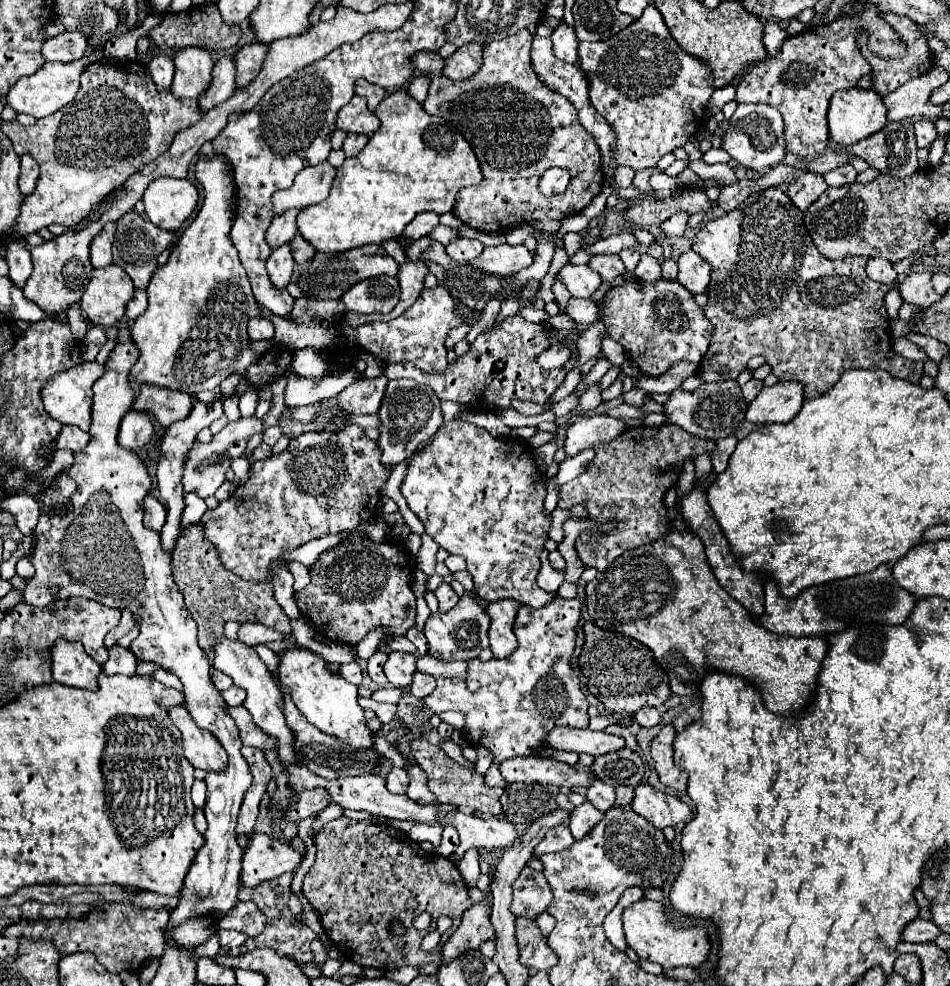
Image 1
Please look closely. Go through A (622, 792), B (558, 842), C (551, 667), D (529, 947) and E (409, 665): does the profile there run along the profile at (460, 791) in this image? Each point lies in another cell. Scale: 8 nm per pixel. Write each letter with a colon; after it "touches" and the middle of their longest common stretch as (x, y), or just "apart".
A: apart
B: apart
C: touches (490, 786)
D: apart
E: apart

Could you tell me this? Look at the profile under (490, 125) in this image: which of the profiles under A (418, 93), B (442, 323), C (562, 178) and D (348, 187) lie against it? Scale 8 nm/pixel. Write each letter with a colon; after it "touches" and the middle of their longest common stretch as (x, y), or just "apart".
A: touches (427, 91)
B: apart
C: touches (554, 194)
D: touches (469, 146)

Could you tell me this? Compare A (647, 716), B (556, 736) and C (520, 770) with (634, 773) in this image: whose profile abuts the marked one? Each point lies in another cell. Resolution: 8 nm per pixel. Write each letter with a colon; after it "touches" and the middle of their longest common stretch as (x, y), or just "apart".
A: apart
B: touches (610, 752)
C: touches (593, 772)

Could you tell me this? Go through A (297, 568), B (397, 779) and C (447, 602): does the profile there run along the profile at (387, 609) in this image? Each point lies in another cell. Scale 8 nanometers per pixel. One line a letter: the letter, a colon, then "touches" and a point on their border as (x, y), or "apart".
A: touches (307, 583)
B: apart
C: apart

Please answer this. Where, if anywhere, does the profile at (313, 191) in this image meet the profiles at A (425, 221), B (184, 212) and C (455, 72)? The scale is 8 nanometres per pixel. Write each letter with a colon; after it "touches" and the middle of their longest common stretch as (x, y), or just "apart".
A: apart
B: apart
C: apart

